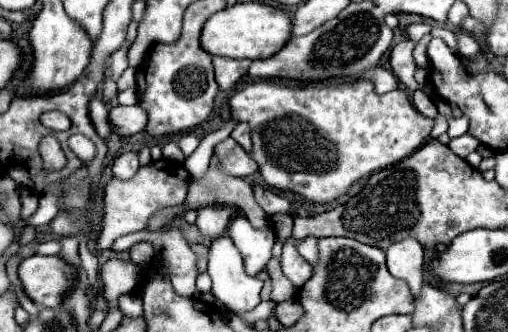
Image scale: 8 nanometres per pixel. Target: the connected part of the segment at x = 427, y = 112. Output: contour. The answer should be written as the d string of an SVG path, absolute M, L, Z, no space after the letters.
M420 88L412 94L412 102L416 106L416 110L422 114L422 116L428 116L428 118L436 118L438 110L436 110L436 104L432 102L432 98Z

